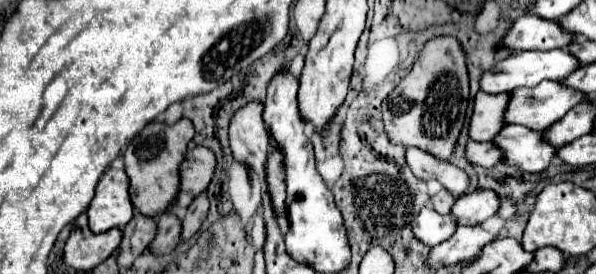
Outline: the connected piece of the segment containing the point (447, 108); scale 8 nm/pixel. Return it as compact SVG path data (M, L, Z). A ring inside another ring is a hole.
M432 37L420 51L412 69L382 101L384 131L392 145L418 147L446 161L456 145L468 107L466 55L454 37Z

